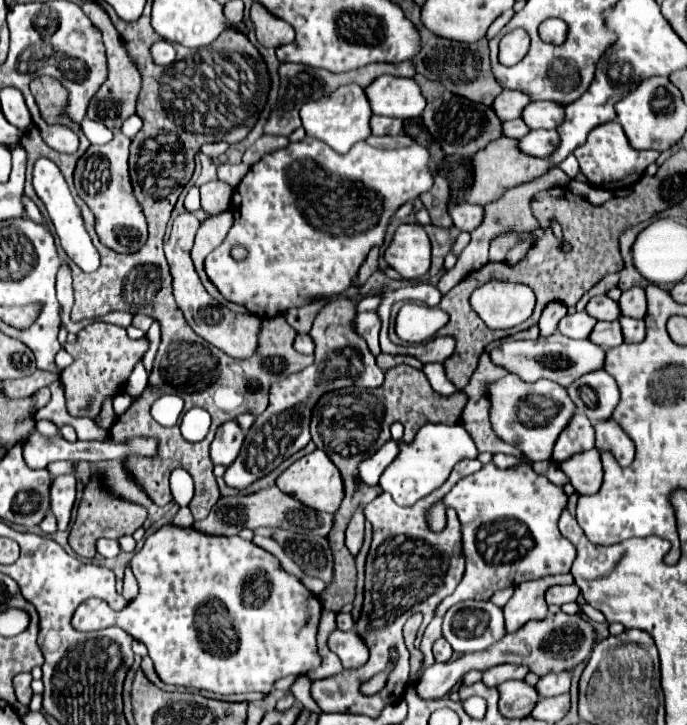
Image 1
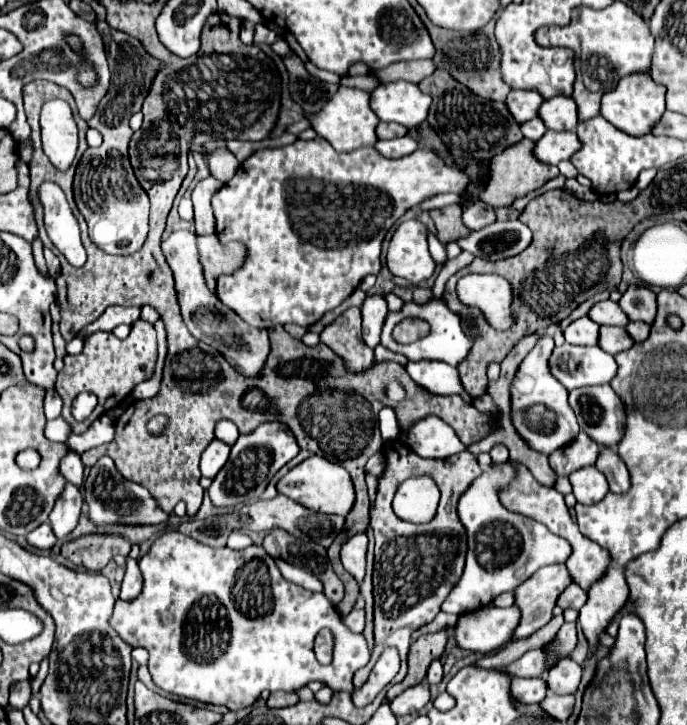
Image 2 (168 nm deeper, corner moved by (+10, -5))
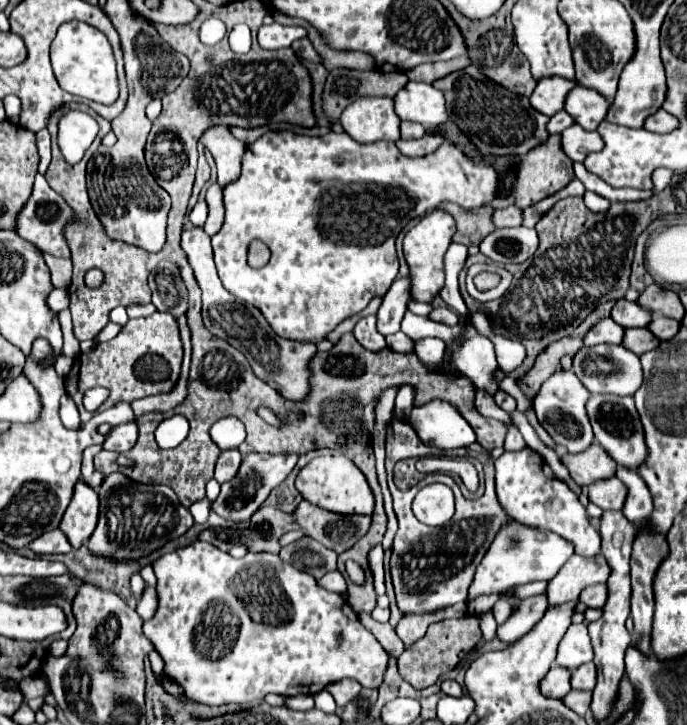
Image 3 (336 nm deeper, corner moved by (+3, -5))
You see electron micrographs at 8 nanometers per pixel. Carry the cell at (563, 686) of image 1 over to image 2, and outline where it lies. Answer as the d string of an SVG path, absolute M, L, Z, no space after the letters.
M562 659L548 671L548 691L556 695L570 695L578 689L580 675L582 669L578 663L574 663L572 659Z

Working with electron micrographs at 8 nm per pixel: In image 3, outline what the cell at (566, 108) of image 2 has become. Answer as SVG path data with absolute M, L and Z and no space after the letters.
M577 85L571 95L567 95L565 111L579 123L585 131L595 131L597 125L605 119L611 107L611 99L603 97L599 91Z

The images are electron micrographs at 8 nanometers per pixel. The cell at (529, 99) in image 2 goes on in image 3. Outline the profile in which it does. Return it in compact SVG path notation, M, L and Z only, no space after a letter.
M547 77L541 79L531 95L531 105L539 109L543 115L555 115L563 109L567 93L577 87L577 81L573 79L561 79L561 77Z

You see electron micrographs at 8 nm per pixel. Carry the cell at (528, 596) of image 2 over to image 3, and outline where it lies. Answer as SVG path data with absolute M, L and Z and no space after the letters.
M601 553L595 557L573 555L563 565L563 569L549 581L549 587L547 587L549 605L579 599L585 587L593 583L605 583L609 575L611 575L611 567Z

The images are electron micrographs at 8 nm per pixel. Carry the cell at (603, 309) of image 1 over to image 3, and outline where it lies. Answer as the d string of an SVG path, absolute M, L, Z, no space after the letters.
M619 299L615 303L611 317L619 321L621 327L647 327L651 323L651 311L627 299Z

